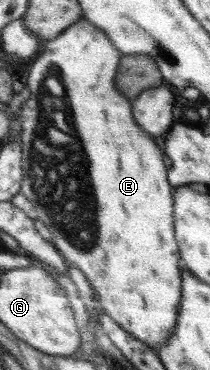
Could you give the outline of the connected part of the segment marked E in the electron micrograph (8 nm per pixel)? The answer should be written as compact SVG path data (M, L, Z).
M84 17L61 35L56 36L53 41L46 41L43 44L43 51L31 62L31 68L27 74L25 85L31 91L31 96L27 98L27 102L21 108L23 178L20 192L35 206L38 219L48 226L49 232L53 235L52 243L64 256L66 262L86 275L100 311L107 313L115 322L119 323L125 333L144 342L150 348L158 350L160 346L164 346L165 341L171 339L178 322L180 303L182 302L182 274L179 270L180 250L177 250L178 242L175 242L176 236L173 236L173 207L175 206L173 192L171 192L173 188L171 188L172 184L167 182L167 168L163 164L163 152L159 150L159 146L153 142L149 134L137 125L137 120L132 114L131 100L117 90L116 76L123 56L124 54L116 48L107 33L91 24Z

